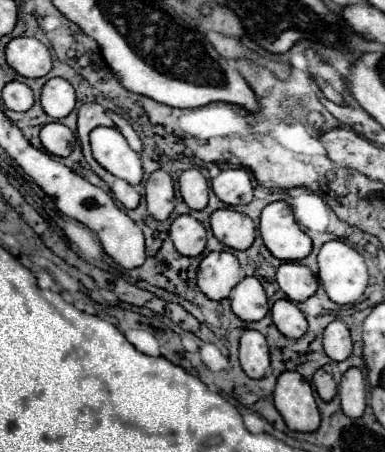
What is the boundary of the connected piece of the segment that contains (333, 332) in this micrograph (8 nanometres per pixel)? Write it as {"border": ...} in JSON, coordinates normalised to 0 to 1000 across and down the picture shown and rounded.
{"border":[[[865,710],[839,737],[839,772],[865,799],[896,799],[912,785],[912,746],[891,710]]]}

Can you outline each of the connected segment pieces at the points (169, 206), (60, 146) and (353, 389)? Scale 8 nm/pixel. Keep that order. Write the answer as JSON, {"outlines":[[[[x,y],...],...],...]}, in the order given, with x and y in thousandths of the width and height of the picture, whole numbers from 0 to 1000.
{"outlines":[[[[403,378],[387,387],[382,409],[377,409],[377,445],[387,471],[408,489],[429,489],[444,467],[449,467],[449,436],[455,436],[455,414],[449,396],[429,378]]],[[[127,272],[106,285],[106,316],[132,343],[174,347],[195,325],[195,299],[158,272]]],[[[922,812],[901,816],[891,825],[891,838],[881,847],[881,878],[886,878],[886,905],[896,918],[927,927],[948,909],[948,838],[943,825]]]]}

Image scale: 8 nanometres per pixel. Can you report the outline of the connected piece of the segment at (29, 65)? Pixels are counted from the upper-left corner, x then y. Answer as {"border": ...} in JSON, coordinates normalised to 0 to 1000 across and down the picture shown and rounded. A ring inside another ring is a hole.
{"border":[[[39,82],[13,104],[18,144],[60,170],[112,170],[132,157],[127,108],[91,82]]]}

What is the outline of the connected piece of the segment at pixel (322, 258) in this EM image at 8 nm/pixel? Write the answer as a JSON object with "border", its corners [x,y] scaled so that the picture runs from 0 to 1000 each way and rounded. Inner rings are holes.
{"border":[[[849,533],[829,555],[829,622],[875,675],[922,670],[953,635],[948,573],[901,538]]]}

